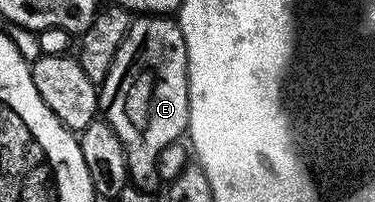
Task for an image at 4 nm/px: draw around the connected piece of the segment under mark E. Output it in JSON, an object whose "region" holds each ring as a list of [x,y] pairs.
{"region":[[[158,18],[155,24],[146,24],[143,28],[131,26],[126,35],[125,42],[120,46],[120,50],[116,54],[116,58],[112,62],[112,70],[108,74],[108,78],[100,86],[100,104],[104,109],[104,120],[110,123],[112,131],[118,135],[117,143],[120,145],[124,159],[126,161],[126,170],[131,181],[134,180],[138,184],[150,184],[154,180],[154,171],[158,168],[158,159],[162,156],[162,151],[169,146],[173,140],[183,139],[184,133],[190,127],[190,91],[188,90],[188,54],[186,53],[186,39],[182,36],[182,29],[177,23],[170,18]]]}

